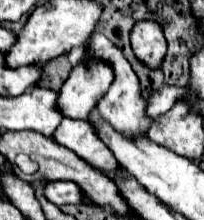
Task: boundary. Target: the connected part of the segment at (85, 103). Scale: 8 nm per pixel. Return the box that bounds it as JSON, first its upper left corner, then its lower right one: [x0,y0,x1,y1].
[59,58,113,118]

